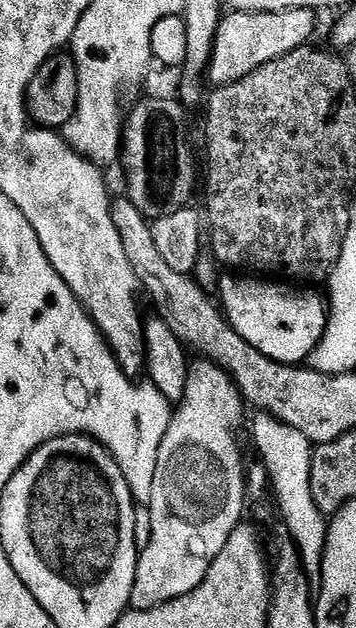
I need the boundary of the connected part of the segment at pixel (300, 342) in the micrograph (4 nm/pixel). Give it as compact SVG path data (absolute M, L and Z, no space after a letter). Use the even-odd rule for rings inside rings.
M234 276L218 282L221 313L247 344L270 357L272 361L302 364L309 359L314 347L322 341L327 311L324 302L314 294L293 294L274 280L259 280L254 276ZM323 306L323 311L322 311ZM226 313L226 314L225 314Z

